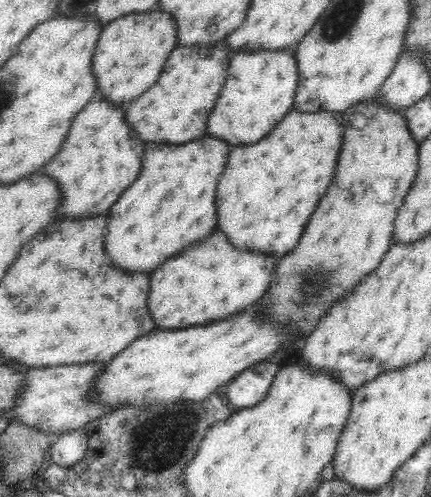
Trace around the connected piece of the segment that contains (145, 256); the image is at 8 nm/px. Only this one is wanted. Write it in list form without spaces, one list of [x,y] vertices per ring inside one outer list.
[[[202,138],[184,146],[146,144],[136,182],[110,208],[104,252],[124,272],[152,272],[194,242],[208,238],[216,226],[216,184],[224,172],[228,144]]]

